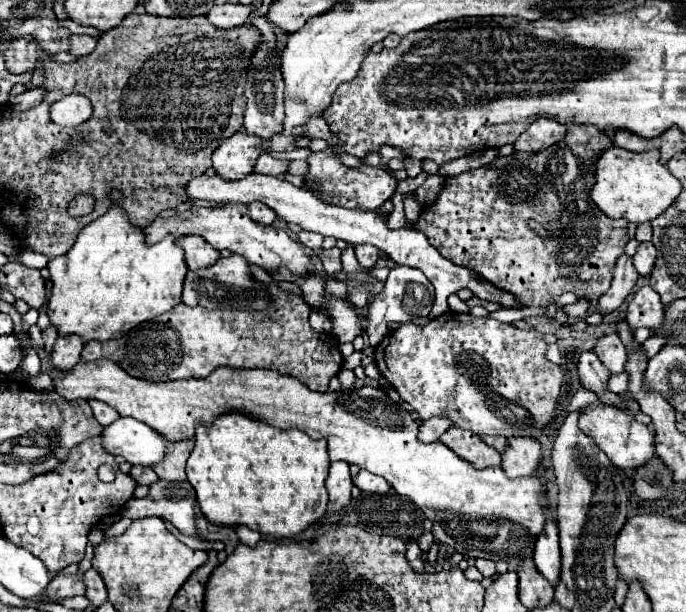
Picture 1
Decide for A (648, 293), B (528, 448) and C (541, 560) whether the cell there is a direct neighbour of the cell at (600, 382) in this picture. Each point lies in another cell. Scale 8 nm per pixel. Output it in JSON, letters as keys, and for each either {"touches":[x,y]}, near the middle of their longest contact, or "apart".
{"A":"apart","B":"apart","C":"apart"}

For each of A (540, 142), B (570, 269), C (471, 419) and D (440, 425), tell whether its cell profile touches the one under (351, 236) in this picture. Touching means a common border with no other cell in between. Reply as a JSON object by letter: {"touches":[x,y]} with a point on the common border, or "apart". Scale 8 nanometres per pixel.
{"A":"apart","B":{"touches":[465,266]},"C":{"touches":[439,315]},"D":"apart"}

